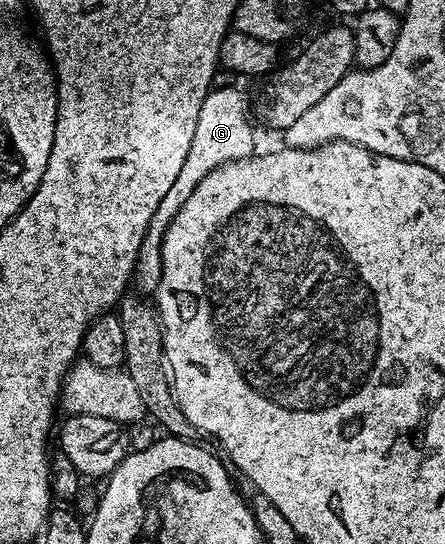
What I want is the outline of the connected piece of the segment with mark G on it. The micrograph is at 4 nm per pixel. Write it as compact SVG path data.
M220 86L211 89L205 102L202 103L200 117L197 118L196 133L193 134L192 145L189 146L188 157L185 158L176 181L170 186L169 193L161 198L156 213L150 219L149 230L146 231L146 236L139 247L135 272L132 276L133 290L138 296L151 298L157 292L157 286L160 285L163 273L164 234L201 180L213 170L220 168L221 165L247 159L256 153L253 128L247 118L246 94L235 86Z

